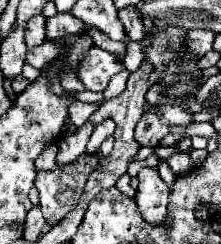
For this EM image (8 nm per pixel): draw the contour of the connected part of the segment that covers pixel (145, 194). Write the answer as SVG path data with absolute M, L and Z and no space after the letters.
M150 166L138 172L138 180L140 180L140 188L136 194L138 208L144 220L148 220L150 224L160 224L164 220L168 206L168 186L160 178L158 170Z

